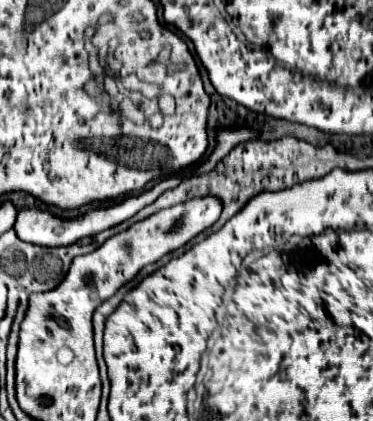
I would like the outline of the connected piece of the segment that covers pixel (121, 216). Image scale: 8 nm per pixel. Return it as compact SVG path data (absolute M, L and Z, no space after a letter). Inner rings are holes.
M174 176L174 178L166 178L162 182L158 182L154 188L138 194L138 196L128 196L124 198L122 202L114 204L114 206L108 206L108 208L96 208L96 210L90 210L82 216L76 216L76 218L62 218L62 216L56 216L48 210L40 210L40 208L24 208L18 212L18 218L16 218L16 224L14 224L14 230L18 234L20 240L24 242L30 242L30 244L40 244L40 246L68 246L84 236L92 236L92 234L98 234L106 228L112 228L124 220L128 220L130 216L134 216L138 210L142 210L144 206L152 204L162 192L174 188L176 184L180 184L182 178Z

